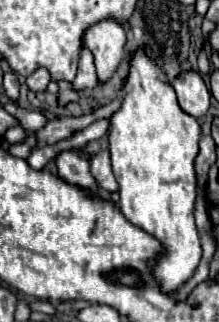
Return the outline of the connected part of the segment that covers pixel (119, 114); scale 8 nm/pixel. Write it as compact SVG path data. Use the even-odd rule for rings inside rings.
M142 50L128 62L122 92L124 100L110 116L108 130L112 170L120 186L118 208L126 220L162 242L166 254L150 268L160 278L164 292L176 292L194 274L202 258L200 236L194 224L194 158L198 154L200 126L194 116L178 106L172 84L162 78L162 70Z

